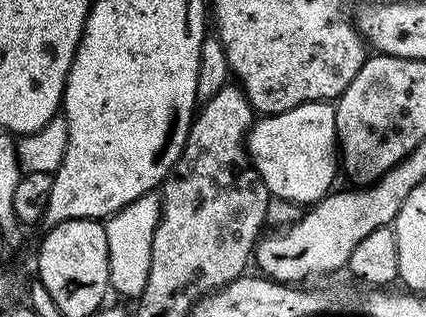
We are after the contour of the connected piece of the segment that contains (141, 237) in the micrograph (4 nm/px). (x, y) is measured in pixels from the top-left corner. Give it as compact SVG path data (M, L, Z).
M147 195L125 205L105 222L110 256L110 289L138 299L144 292L150 274L152 235L162 217L162 203L157 196Z

